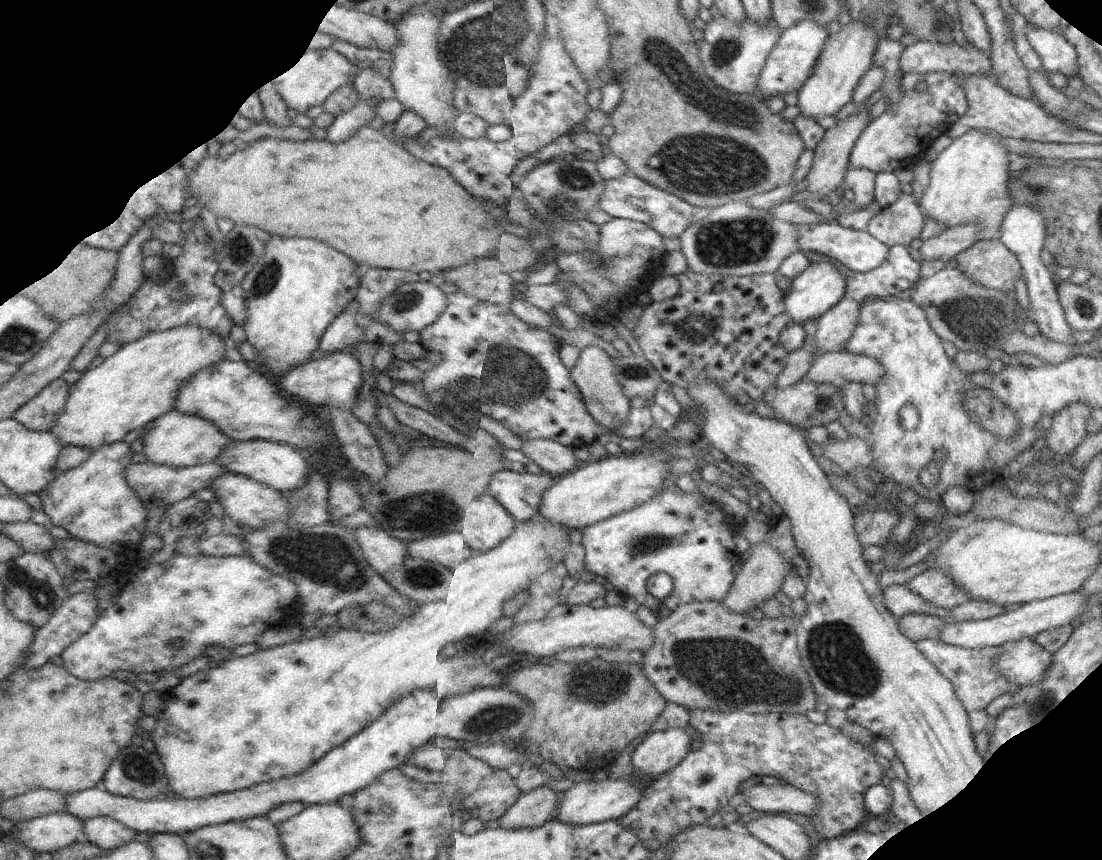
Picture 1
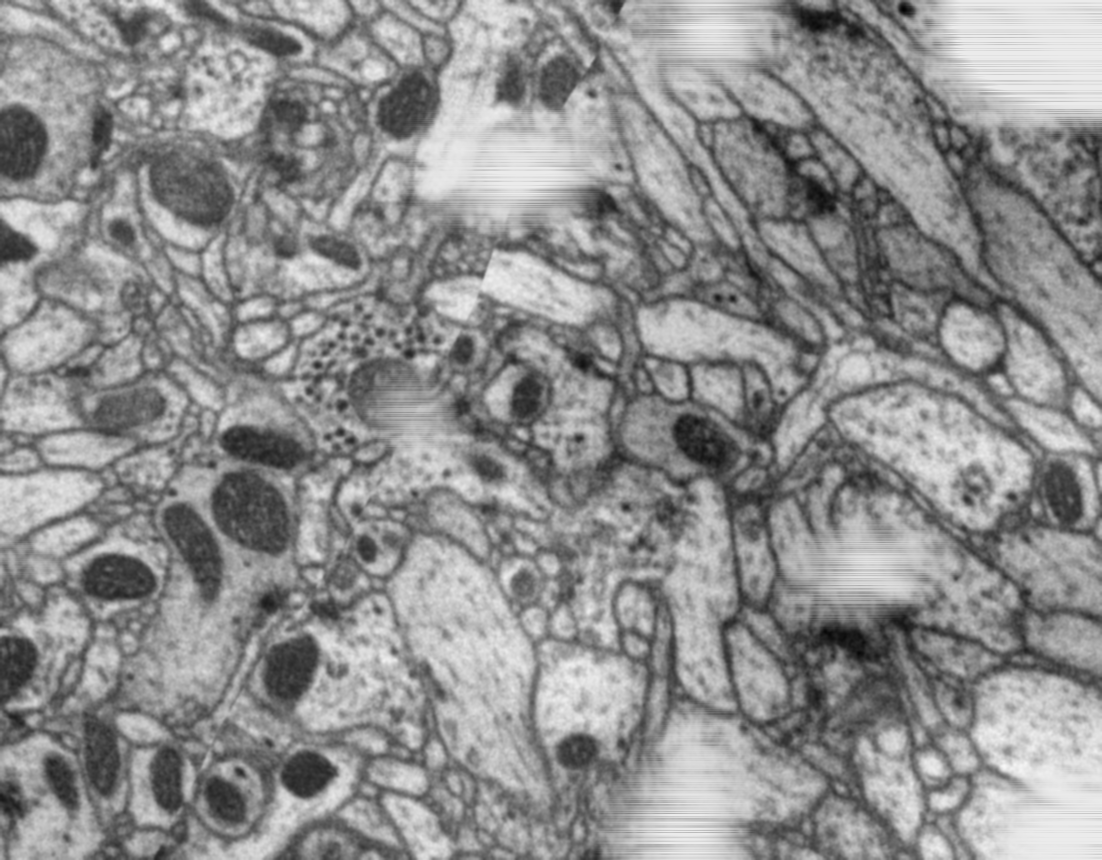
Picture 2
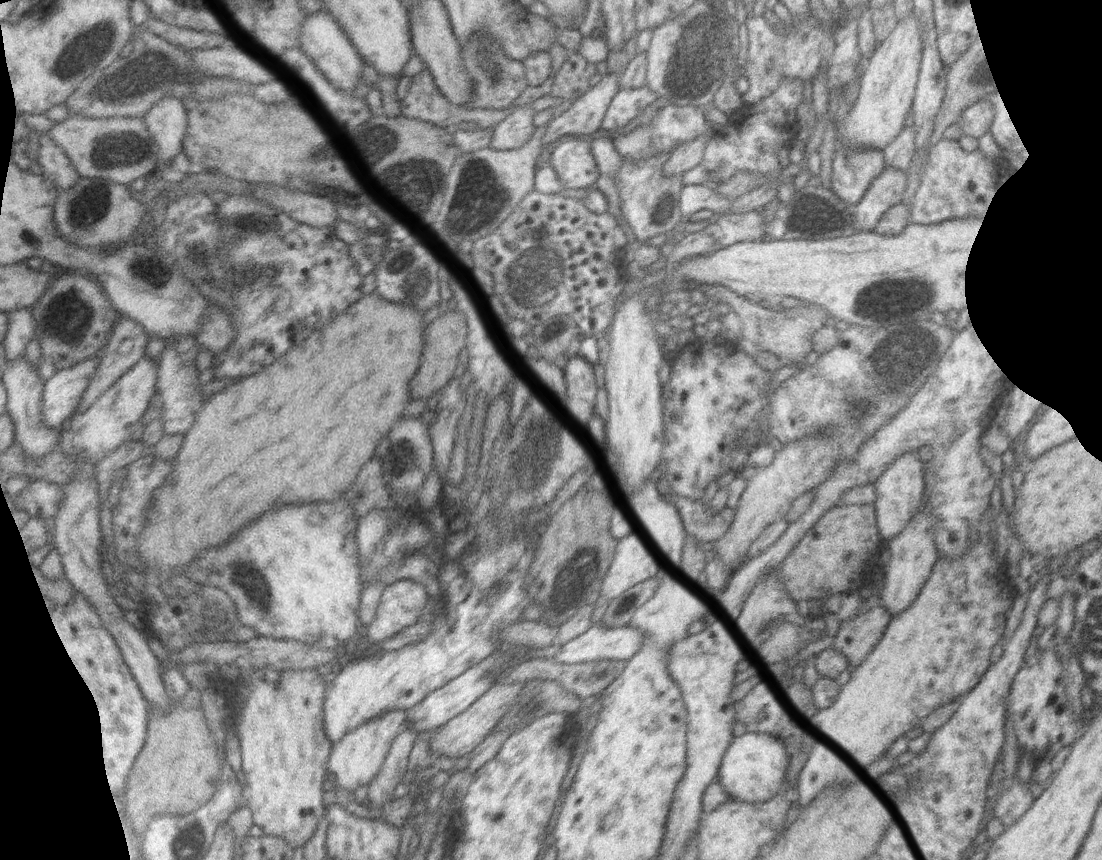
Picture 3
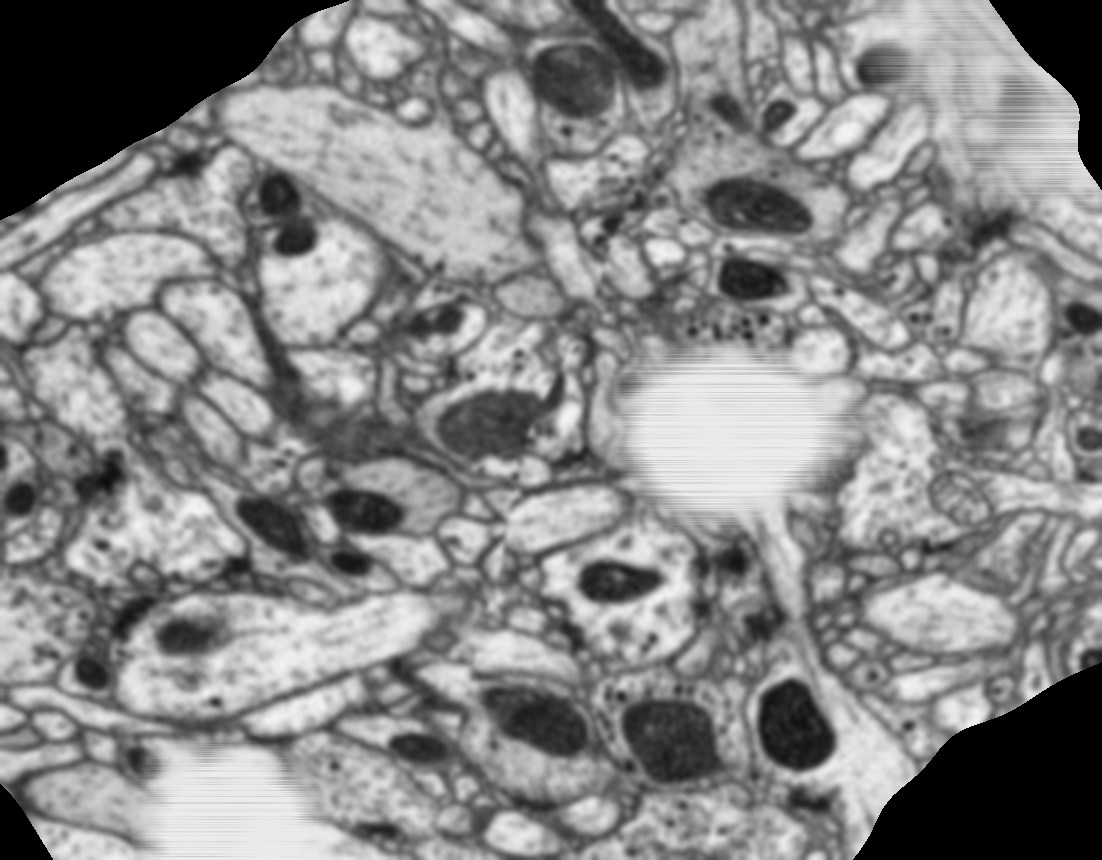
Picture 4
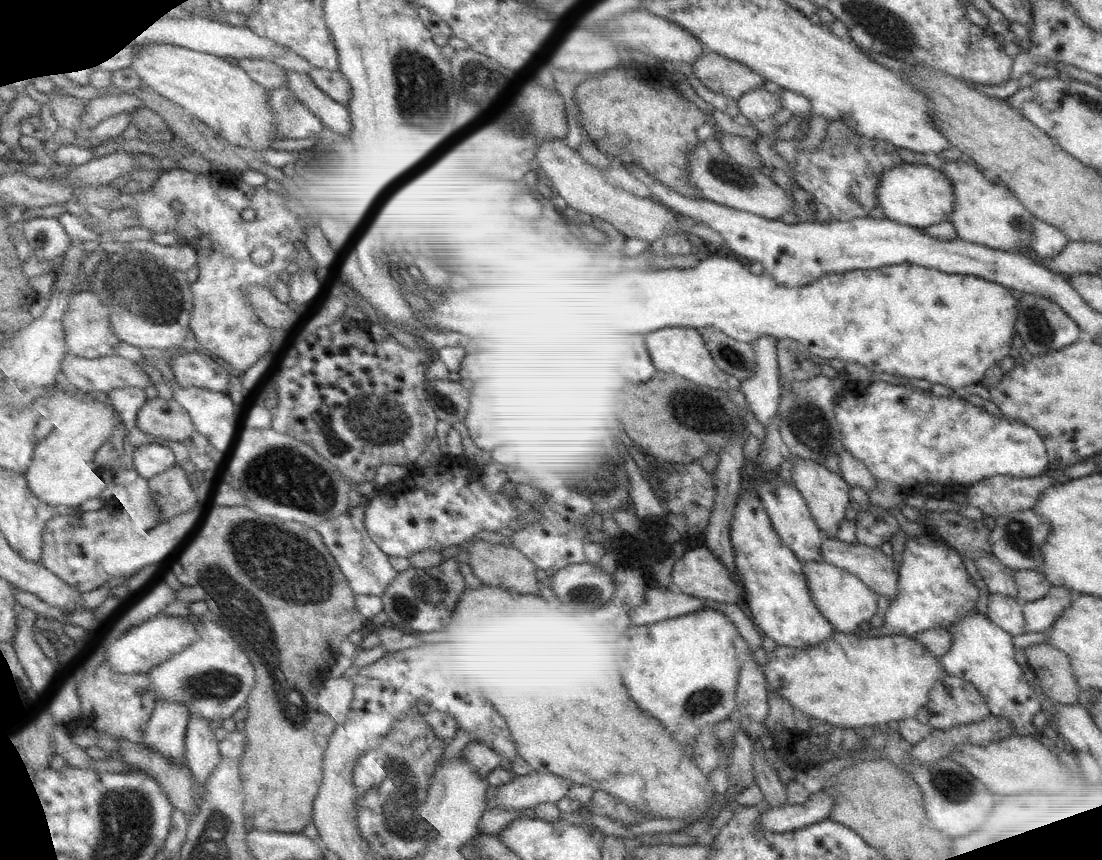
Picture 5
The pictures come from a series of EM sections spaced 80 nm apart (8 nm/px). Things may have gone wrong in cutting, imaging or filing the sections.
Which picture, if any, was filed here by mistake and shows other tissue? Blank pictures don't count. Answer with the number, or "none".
none

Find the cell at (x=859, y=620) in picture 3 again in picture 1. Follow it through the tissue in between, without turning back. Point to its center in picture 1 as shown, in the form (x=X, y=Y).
(x=536, y=808)

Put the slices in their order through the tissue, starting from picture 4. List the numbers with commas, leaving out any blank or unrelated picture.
4, 1, 5, 3, 2

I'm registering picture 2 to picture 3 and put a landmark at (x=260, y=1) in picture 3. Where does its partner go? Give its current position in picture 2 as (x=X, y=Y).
(x=15, y=578)

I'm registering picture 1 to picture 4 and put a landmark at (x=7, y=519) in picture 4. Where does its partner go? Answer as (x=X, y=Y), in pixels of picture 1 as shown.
(x=29, y=622)

